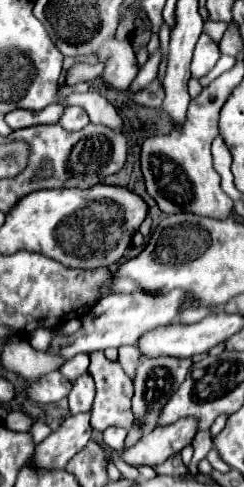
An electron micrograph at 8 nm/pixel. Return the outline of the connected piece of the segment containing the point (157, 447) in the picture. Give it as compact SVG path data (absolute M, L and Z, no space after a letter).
M193 416L181 418L171 426L155 428L155 432L149 432L143 436L133 448L123 450L121 456L127 464L161 464L169 456L181 452L185 446L189 446L199 432L199 420Z

